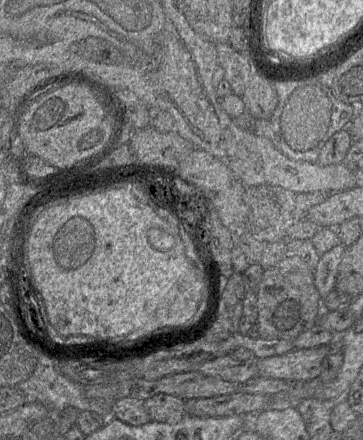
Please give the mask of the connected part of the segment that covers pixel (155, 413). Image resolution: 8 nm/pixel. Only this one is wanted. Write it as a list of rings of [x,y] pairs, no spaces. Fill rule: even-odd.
[[[156,394],[144,400],[144,407],[151,420],[162,423],[177,423],[189,415],[185,400],[169,394]]]

